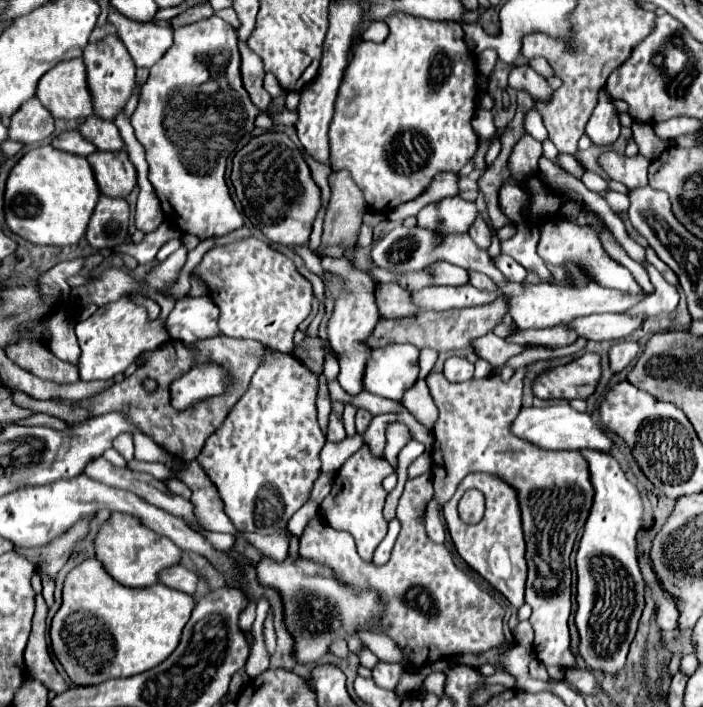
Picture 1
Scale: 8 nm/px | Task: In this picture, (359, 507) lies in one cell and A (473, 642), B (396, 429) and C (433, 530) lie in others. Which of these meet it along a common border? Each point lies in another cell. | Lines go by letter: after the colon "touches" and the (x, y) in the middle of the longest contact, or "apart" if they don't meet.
A: touches (348, 533)
B: touches (389, 463)
C: apart

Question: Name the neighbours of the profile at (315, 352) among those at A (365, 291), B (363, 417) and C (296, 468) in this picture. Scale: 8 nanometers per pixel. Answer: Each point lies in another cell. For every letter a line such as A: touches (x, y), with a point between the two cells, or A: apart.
A: touches (335, 350)
B: apart
C: touches (303, 364)

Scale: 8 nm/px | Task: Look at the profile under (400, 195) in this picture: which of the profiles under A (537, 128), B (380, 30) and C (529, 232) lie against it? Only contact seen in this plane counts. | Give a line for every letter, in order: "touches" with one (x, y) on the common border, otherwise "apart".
A: apart
B: touches (379, 42)
C: apart

